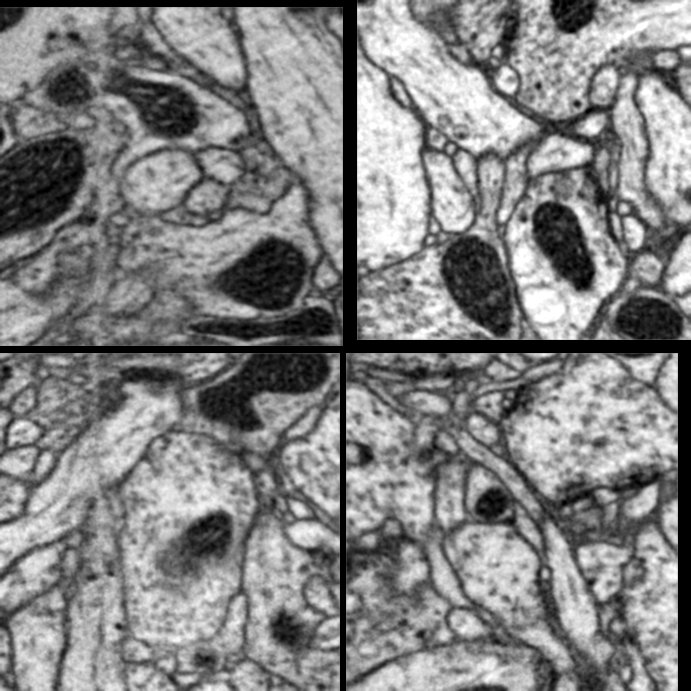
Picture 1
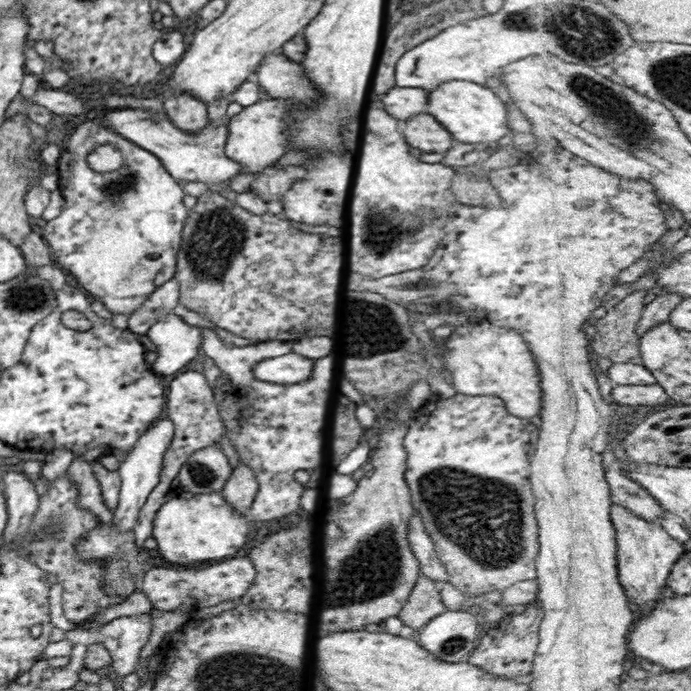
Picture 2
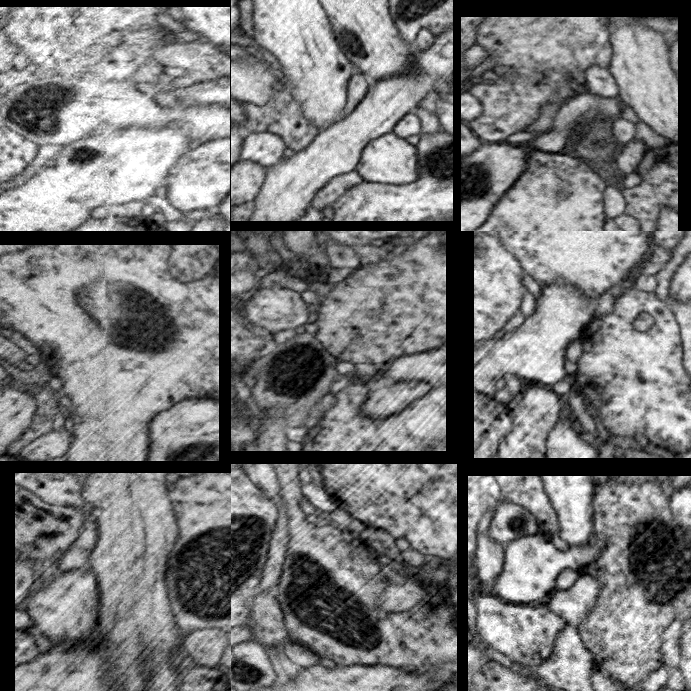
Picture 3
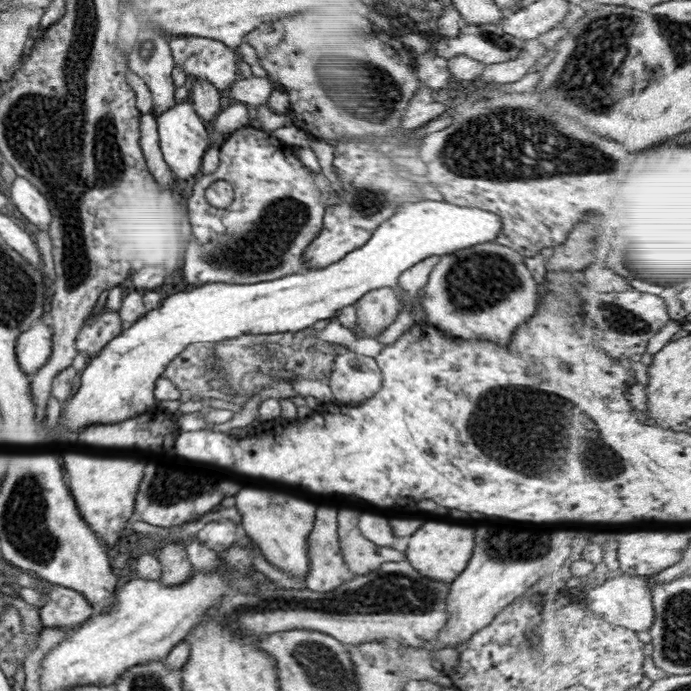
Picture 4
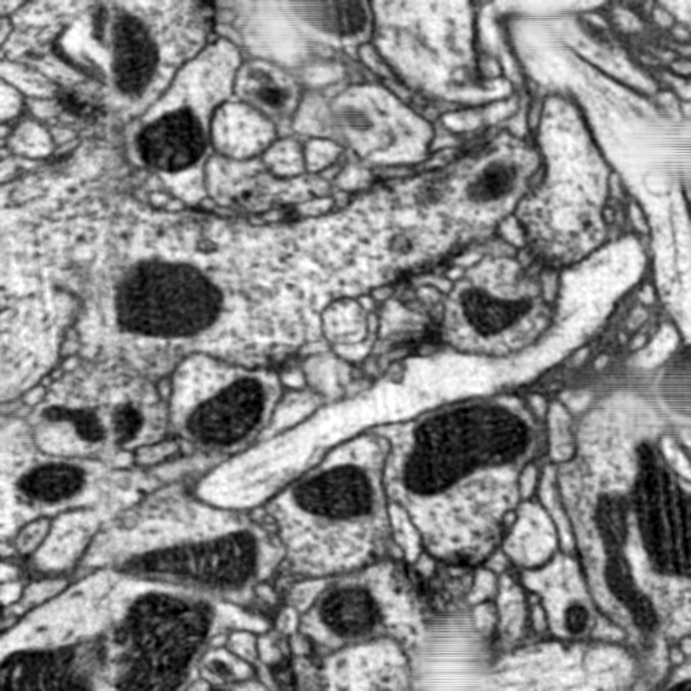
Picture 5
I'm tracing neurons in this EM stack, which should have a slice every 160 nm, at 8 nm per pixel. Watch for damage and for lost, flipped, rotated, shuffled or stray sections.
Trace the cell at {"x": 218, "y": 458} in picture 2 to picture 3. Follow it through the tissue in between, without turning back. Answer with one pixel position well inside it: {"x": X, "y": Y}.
{"x": 510, "y": 522}

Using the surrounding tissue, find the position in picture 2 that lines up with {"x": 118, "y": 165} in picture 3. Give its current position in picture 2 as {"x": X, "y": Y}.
{"x": 534, "y": 91}

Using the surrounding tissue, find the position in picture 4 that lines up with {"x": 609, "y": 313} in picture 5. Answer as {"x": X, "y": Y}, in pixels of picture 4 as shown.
{"x": 86, "y": 375}

